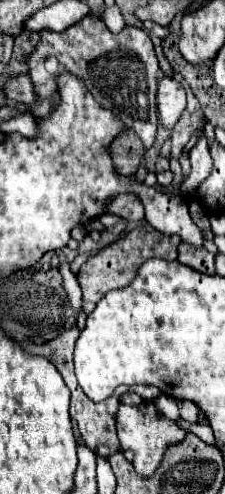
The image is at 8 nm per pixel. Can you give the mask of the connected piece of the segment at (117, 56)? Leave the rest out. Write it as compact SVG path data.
M85 16L79 22L71 24L61 32L41 30L41 38L33 52L27 58L29 76L37 100L33 102L33 118L45 118L49 104L57 104L55 76L59 72L77 74L95 96L95 100L119 114L127 128L133 128L143 140L145 148L151 148L157 134L157 112L155 112L155 94L157 94L157 56L151 44L151 38L145 30L125 26L119 34L113 34L103 20L95 16Z

